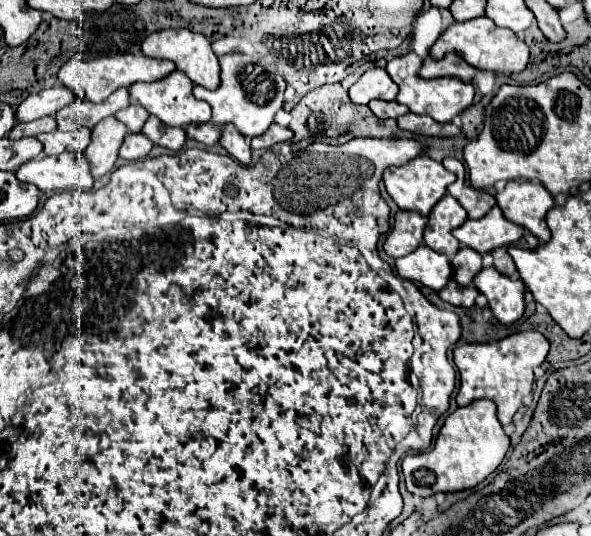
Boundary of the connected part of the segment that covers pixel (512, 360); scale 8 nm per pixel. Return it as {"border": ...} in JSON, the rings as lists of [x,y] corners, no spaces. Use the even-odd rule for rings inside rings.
{"border":[[[516,332],[498,342],[486,344],[462,344],[454,348],[454,364],[460,372],[460,392],[456,396],[458,406],[466,406],[472,400],[488,398],[498,406],[498,420],[502,426],[512,422],[512,416],[522,408],[522,398],[534,388],[534,366],[540,366],[548,354],[548,340],[536,332]]]}

